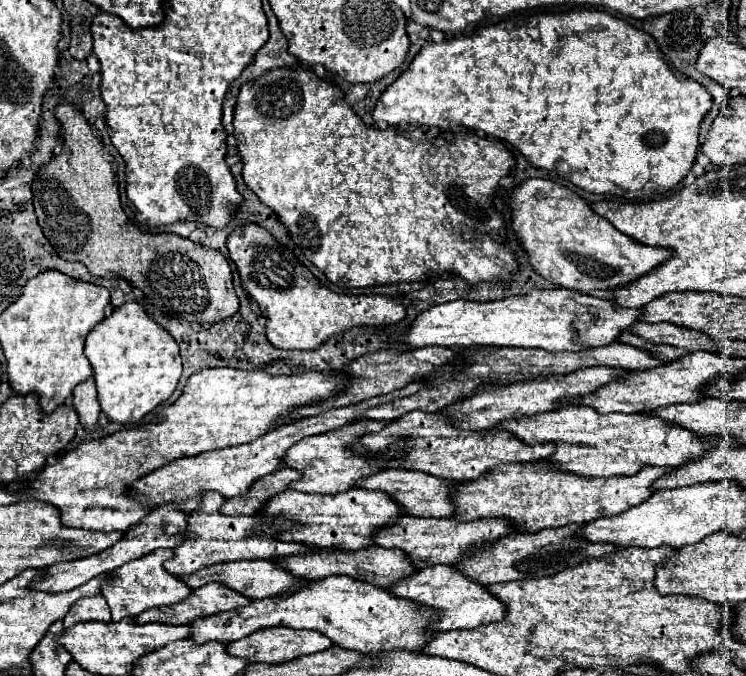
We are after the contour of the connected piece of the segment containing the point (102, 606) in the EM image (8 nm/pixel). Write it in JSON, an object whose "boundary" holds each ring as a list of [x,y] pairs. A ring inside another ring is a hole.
{"boundary":[[[94,595],[94,597],[86,597],[86,599],[78,599],[70,611],[64,617],[64,627],[72,627],[74,623],[80,621],[104,621],[110,623],[110,609],[106,599],[102,599],[102,595]]]}

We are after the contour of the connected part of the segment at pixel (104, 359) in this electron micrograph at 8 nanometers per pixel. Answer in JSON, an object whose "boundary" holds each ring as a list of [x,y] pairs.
{"boundary":[[[136,301],[124,303],[98,323],[86,337],[84,353],[94,369],[102,411],[110,421],[122,425],[138,423],[146,413],[162,405],[182,375],[178,343]]]}

